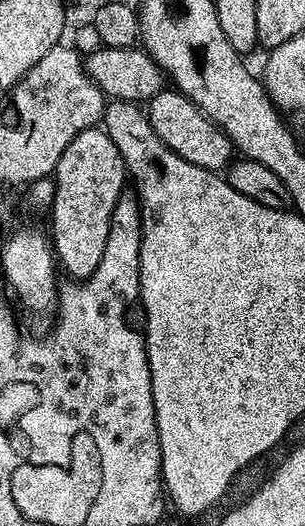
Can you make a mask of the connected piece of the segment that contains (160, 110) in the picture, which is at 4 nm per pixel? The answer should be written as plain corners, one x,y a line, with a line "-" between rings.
164,87
156,97
151,98
145,112
153,131
157,131
157,139
161,139
165,147
177,151
181,159
197,163
197,167
205,167
214,173
230,166
233,160
233,146
225,131
217,128
184,93

